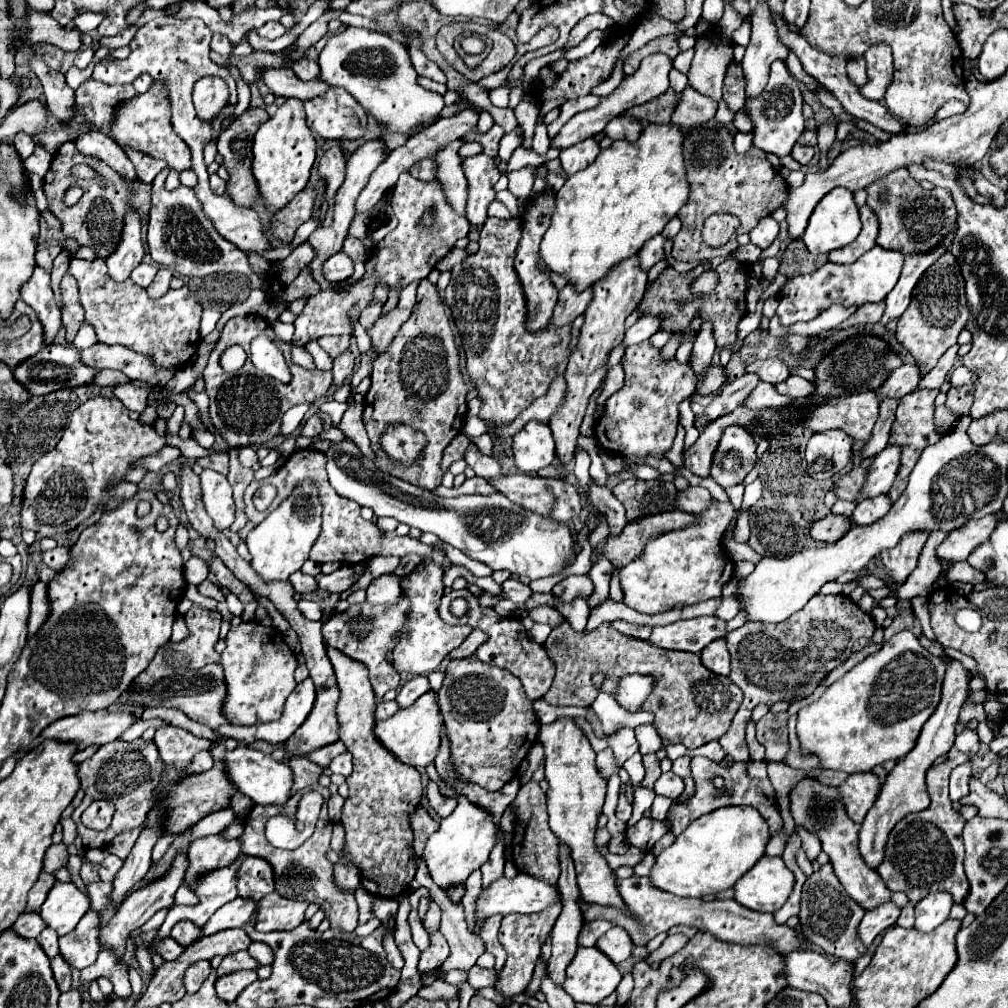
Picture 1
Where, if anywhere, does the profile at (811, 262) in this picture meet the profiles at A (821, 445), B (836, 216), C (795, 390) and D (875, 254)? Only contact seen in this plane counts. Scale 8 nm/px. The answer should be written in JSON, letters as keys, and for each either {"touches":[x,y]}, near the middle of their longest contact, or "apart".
{"A":"apart","B":{"touches":[808,249]},"C":"apart","D":{"touches":[809,272]}}

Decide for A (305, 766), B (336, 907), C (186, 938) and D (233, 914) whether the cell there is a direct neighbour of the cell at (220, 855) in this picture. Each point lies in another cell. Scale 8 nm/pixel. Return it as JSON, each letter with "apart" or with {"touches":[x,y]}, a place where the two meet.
{"A":"apart","B":{"touches":[240,845]},"C":"apart","D":"apart"}

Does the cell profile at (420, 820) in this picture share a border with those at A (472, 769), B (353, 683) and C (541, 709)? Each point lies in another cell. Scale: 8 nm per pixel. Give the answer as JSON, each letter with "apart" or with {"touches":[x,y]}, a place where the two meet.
{"A":"apart","B":{"touches":[412,831]},"C":"apart"}

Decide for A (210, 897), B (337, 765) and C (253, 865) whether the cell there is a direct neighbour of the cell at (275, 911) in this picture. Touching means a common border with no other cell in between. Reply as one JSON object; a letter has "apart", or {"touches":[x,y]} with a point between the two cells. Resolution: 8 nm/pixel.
{"A":"apart","B":"apart","C":{"touches":[264,895]}}

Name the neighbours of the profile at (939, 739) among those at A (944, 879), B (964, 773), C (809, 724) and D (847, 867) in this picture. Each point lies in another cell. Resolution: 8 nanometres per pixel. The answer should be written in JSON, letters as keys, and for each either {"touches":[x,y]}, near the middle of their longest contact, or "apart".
{"A":{"touches":[907,814]},"B":"apart","C":{"touches":[929,718]},"D":{"touches":[860,853]}}

